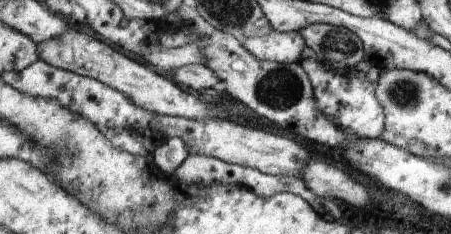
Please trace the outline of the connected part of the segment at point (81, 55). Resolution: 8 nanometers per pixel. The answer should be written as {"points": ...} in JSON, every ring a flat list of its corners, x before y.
{"points":[[71,28,60,37,52,38,52,40,39,45,41,59,50,63,50,66,98,79,100,82,106,83,106,86,122,91,122,94,125,94,136,106,144,110,155,114,190,119,210,116,210,107,200,98,196,98,190,92,184,92,180,85,176,86,170,78,165,78,151,68,146,68,138,60,128,58,126,54,114,50,112,46,104,44,98,38,92,38,82,32,74,32,74,29]]}

